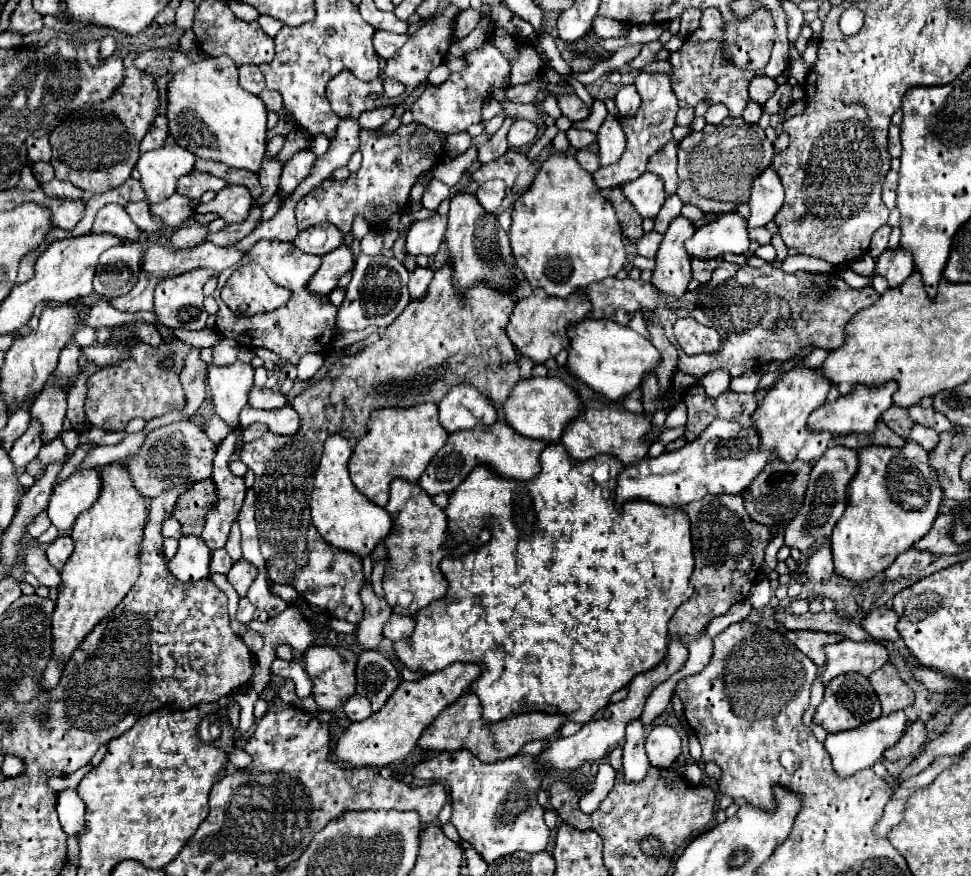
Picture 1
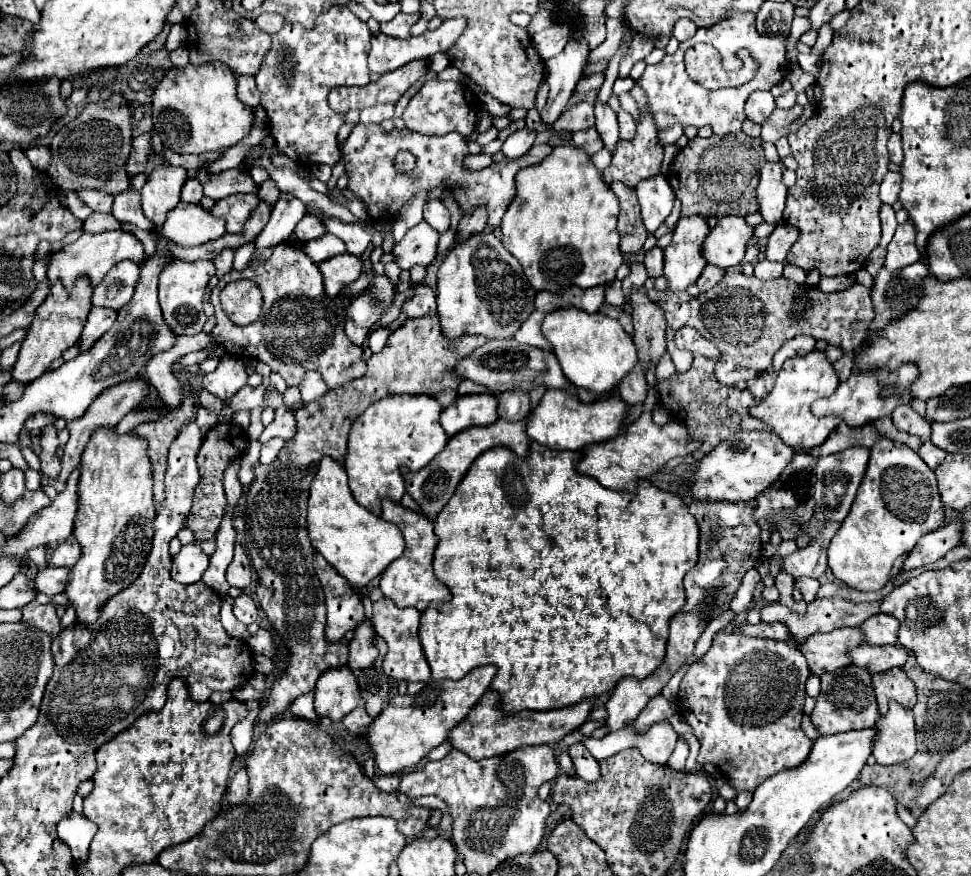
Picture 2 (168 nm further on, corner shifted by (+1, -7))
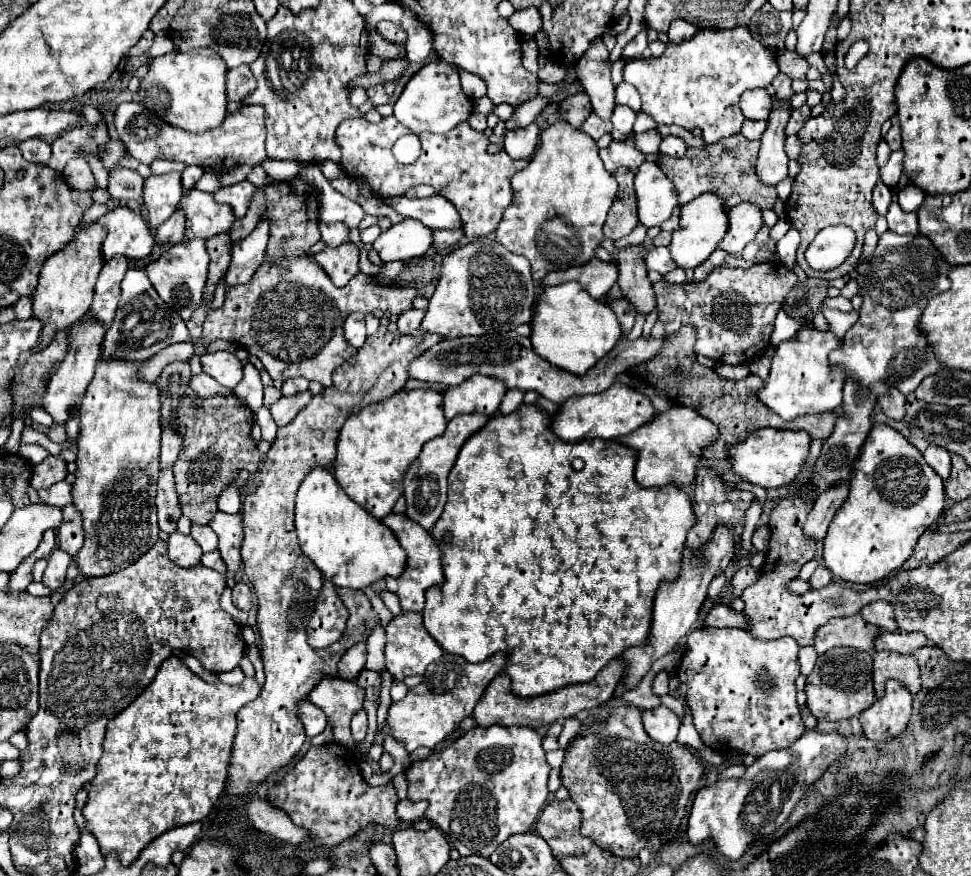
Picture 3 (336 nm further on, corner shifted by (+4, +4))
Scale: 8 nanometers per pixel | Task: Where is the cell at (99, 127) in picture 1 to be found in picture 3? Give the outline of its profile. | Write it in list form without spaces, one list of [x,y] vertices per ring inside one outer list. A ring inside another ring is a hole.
[[[100,120],[98,126],[88,126],[88,124],[80,124],[78,128],[66,130],[60,138],[54,140],[52,144],[52,158],[48,162],[48,166],[52,166],[54,170],[62,172],[66,162],[70,158],[78,158],[78,150],[86,150],[94,156],[98,156],[98,146],[108,142],[108,130],[104,126],[104,120]]]

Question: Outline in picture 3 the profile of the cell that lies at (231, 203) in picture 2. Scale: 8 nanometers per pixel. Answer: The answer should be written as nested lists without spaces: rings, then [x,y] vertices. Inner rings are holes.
[[[244,180],[244,182],[232,184],[232,186],[222,186],[214,194],[214,200],[220,202],[220,204],[232,206],[236,218],[244,218],[246,210],[250,208],[250,202],[252,202],[254,192],[256,192],[256,186],[252,182],[248,182],[248,180]]]

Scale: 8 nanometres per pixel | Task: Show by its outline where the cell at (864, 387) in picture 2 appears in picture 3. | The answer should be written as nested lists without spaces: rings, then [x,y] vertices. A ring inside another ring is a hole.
[[[884,232],[876,250],[856,268],[858,294],[864,302],[858,322],[844,336],[844,344],[830,354],[832,364],[842,366],[864,388],[888,392],[890,386],[898,386],[902,394],[914,392],[922,378],[940,372],[944,366],[918,324],[928,300],[950,288],[950,268],[952,264],[944,262],[928,238]]]

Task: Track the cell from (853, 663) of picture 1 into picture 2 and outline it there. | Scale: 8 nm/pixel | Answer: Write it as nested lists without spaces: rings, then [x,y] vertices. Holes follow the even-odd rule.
[[[863,643],[863,645],[847,651],[847,655],[851,657],[853,665],[867,669],[871,675],[883,673],[883,671],[893,669],[893,667],[903,667],[907,661],[907,651],[903,647],[897,647],[897,645],[875,647],[875,645]]]

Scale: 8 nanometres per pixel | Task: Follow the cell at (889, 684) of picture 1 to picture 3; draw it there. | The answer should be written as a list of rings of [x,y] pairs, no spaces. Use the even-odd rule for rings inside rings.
[[[876,652],[874,656],[874,690],[876,698],[884,696],[886,680],[898,680],[908,692],[920,690],[920,668],[914,656],[900,656],[896,652]]]

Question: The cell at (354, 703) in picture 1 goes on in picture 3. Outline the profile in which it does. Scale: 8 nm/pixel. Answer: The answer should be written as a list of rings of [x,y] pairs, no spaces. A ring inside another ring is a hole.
[[[360,710],[354,718],[352,718],[352,738],[354,742],[362,742],[366,736],[366,712]]]

